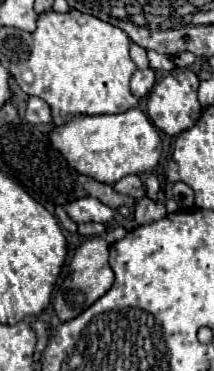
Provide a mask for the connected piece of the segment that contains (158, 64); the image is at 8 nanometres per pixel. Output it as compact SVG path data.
M148 50L149 66L154 70L171 72L175 68L175 63L172 56L164 54L156 54Z

